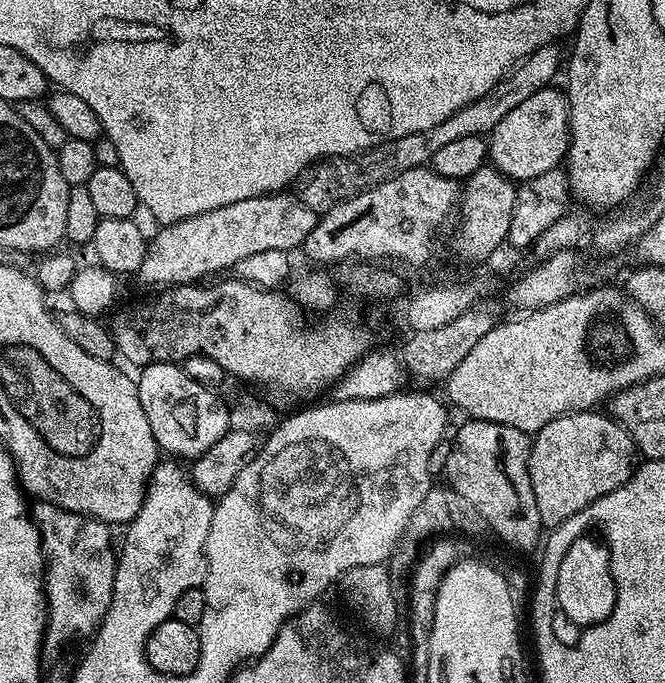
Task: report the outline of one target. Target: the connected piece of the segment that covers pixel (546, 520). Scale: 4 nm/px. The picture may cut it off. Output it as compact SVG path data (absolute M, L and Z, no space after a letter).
M600 410L570 412L542 426L542 430L535 433L528 453L528 473L534 498L538 502L541 525L551 530L566 522L566 518L591 509L602 497L615 488L621 488L632 477L637 460L636 445L632 443L628 431L617 420L612 419L611 415L604 413L603 416Z

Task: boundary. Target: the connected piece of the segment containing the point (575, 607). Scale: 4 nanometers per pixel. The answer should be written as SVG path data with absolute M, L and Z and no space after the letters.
M580 537L570 546L558 568L558 583L555 586L557 609L578 628L600 624L613 612L614 602L617 601L608 549L603 543L598 544L589 538Z

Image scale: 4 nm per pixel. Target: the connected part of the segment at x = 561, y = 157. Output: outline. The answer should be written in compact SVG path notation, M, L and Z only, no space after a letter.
M556 86L530 94L526 102L514 106L487 137L488 160L505 179L523 182L547 170L560 168L568 154L568 97Z

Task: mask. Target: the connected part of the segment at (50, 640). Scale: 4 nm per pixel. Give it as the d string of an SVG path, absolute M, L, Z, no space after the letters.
M37 503L30 515L40 531L44 547L44 595L46 627L43 651L60 652L79 636L91 637L112 604L117 549L112 549L109 525L77 512L67 512L53 504Z

